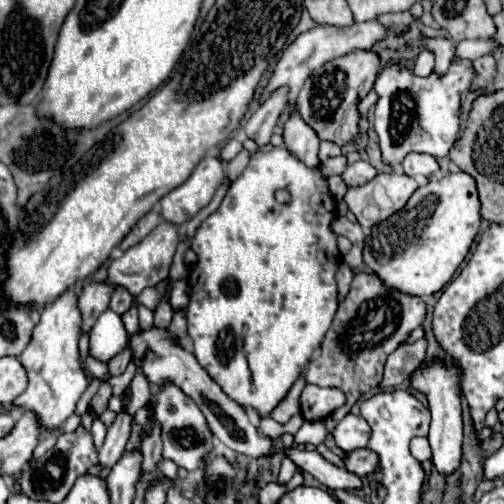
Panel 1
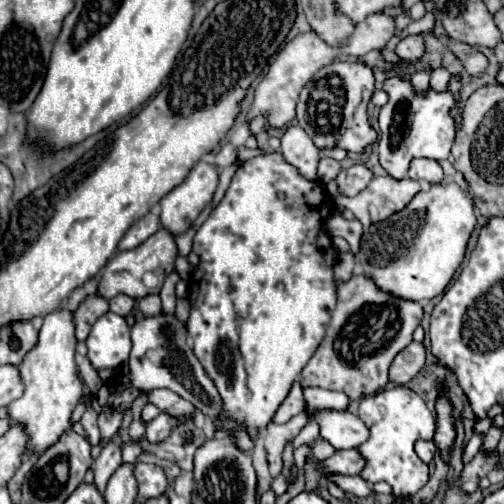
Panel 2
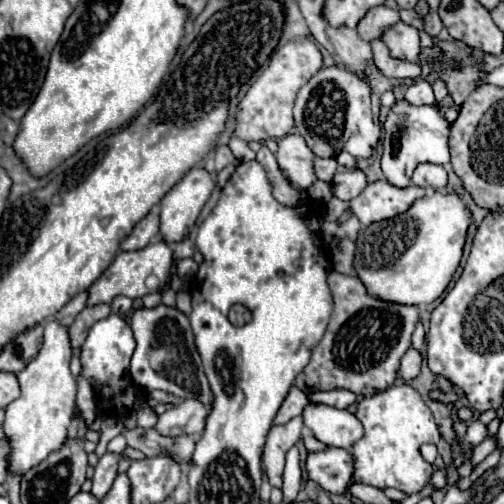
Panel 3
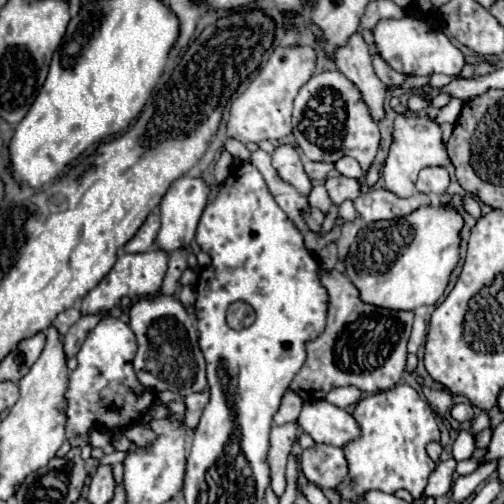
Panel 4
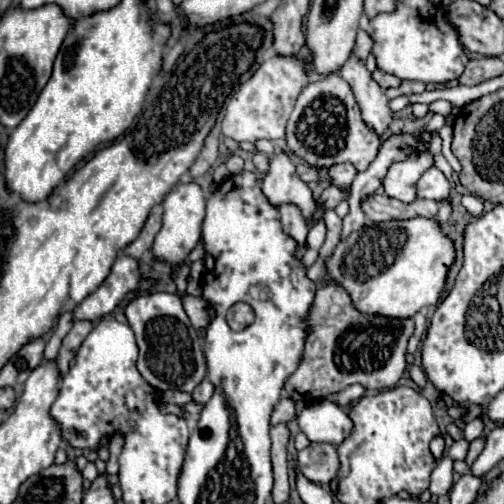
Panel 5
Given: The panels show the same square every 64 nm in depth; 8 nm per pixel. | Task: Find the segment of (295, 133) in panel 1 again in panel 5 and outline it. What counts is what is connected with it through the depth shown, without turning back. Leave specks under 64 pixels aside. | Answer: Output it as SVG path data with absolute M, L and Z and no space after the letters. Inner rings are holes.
M278 154L270 162L268 174L260 182L260 188L262 188L264 196L268 198L268 202L276 208L280 208L282 204L294 204L302 210L304 218L312 216L312 212L316 208L308 184L304 184L296 176L294 164L288 158L288 154Z

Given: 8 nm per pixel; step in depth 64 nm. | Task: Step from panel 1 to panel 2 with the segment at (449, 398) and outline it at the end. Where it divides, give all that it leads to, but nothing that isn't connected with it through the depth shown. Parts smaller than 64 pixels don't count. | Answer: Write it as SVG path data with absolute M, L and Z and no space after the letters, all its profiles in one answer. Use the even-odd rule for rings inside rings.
M444 392L440 394L438 402L436 402L436 412L438 412L438 422L436 422L436 436L434 436L434 444L442 450L444 460L448 460L448 448L454 440L454 424L452 424L452 408L450 402L444 398Z

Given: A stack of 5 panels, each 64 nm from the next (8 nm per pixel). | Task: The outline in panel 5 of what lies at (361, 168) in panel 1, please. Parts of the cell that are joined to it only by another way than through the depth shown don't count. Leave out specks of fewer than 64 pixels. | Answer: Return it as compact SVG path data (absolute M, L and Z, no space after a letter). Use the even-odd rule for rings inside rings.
M328 186L324 192L322 192L322 196L318 198L318 206L316 206L316 212L312 214L312 218L308 220L308 226L312 228L314 224L318 224L320 220L322 220L322 214L326 212L326 210L334 210L336 206L338 206L338 202L340 200L344 200L348 196L348 192L340 192L336 186Z

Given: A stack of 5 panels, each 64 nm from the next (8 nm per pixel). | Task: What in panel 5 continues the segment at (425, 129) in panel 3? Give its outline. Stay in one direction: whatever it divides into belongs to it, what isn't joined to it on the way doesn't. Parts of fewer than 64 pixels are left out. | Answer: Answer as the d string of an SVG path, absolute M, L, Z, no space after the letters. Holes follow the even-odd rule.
M410 154L404 162L394 162L384 178L384 190L390 198L400 202L414 202L416 200L416 182L420 180L422 172L432 166L432 154Z

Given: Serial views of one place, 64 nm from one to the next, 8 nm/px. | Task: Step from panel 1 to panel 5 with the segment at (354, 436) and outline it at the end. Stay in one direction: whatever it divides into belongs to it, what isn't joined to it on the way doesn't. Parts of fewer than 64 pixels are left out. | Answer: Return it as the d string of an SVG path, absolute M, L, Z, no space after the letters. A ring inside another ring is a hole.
M326 398L306 406L298 414L298 424L310 442L340 444L352 432L352 420L348 414Z

